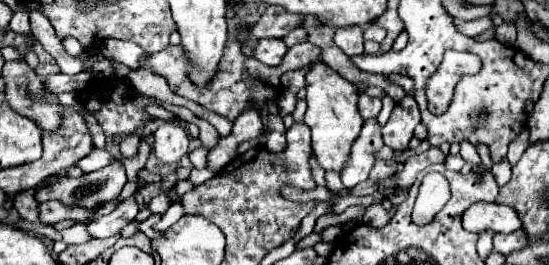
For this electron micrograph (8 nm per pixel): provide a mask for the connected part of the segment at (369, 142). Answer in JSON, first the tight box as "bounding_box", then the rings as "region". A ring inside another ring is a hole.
{"bounding_box":[340,119,384,189],"region":[[[370,119],[364,123],[358,141],[352,145],[350,161],[342,169],[340,177],[346,189],[358,185],[360,181],[368,179],[368,173],[376,161],[376,153],[384,147],[382,141],[382,125],[376,119]]]}

